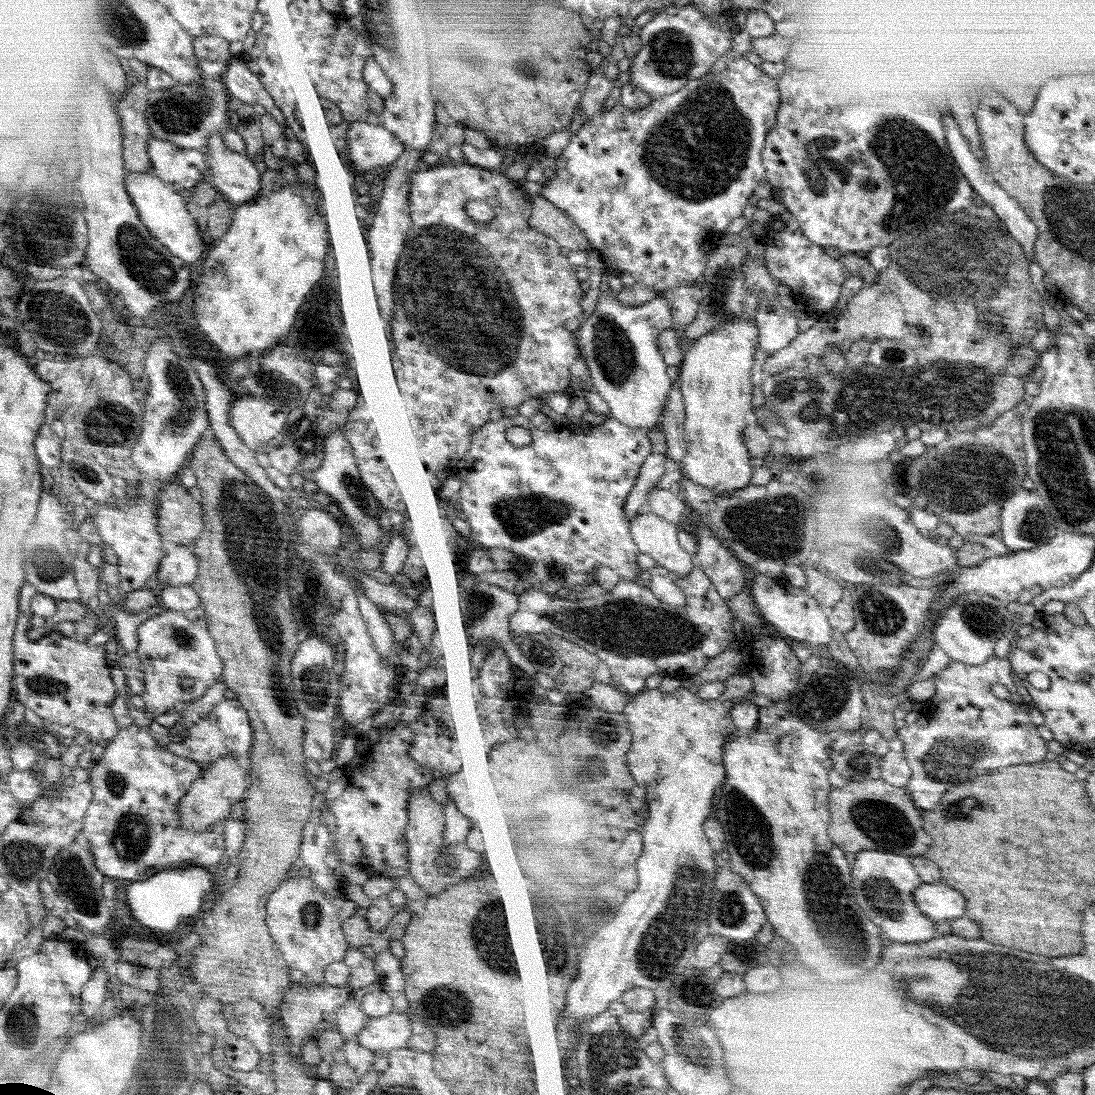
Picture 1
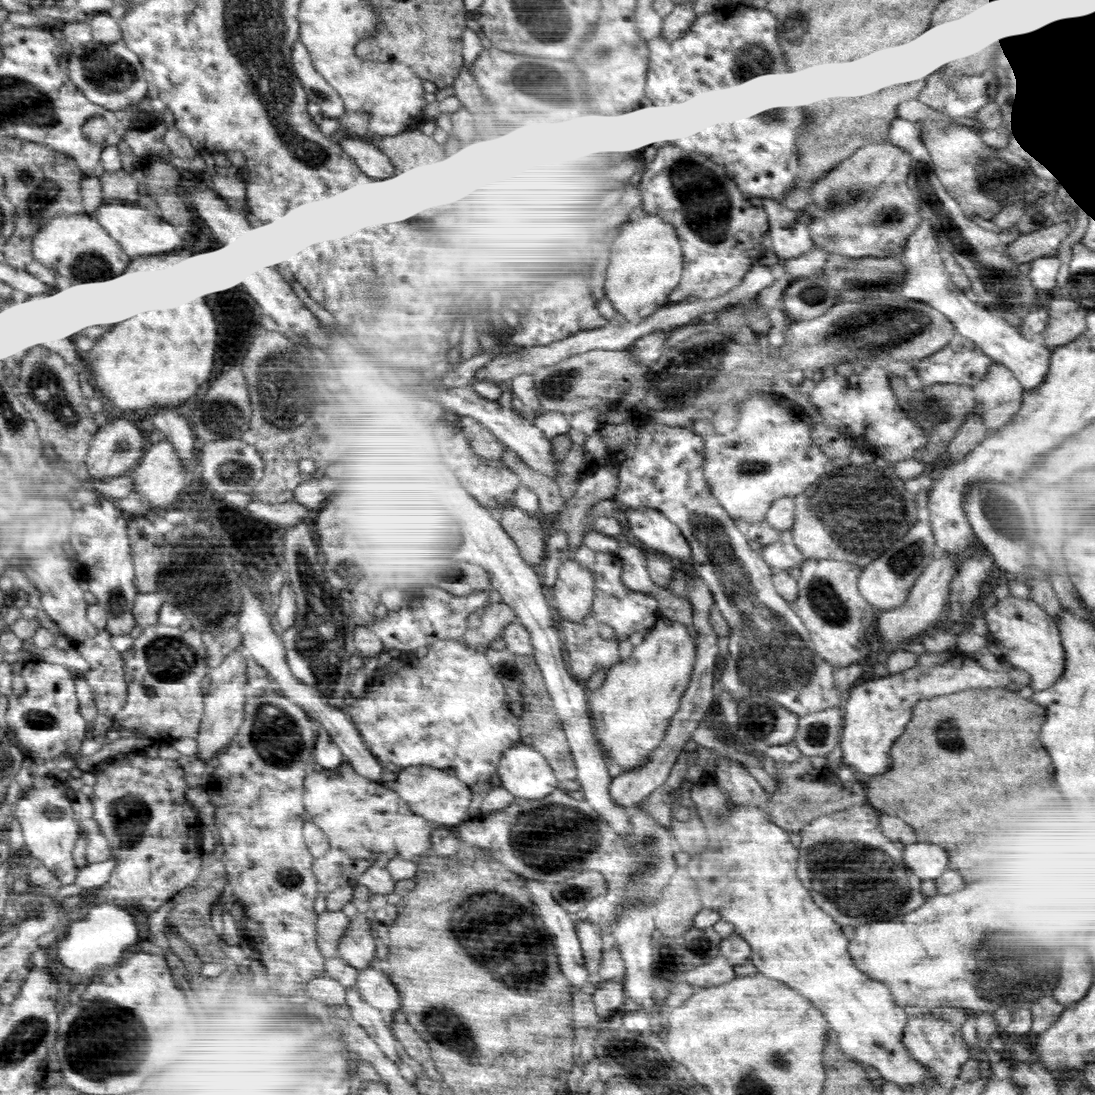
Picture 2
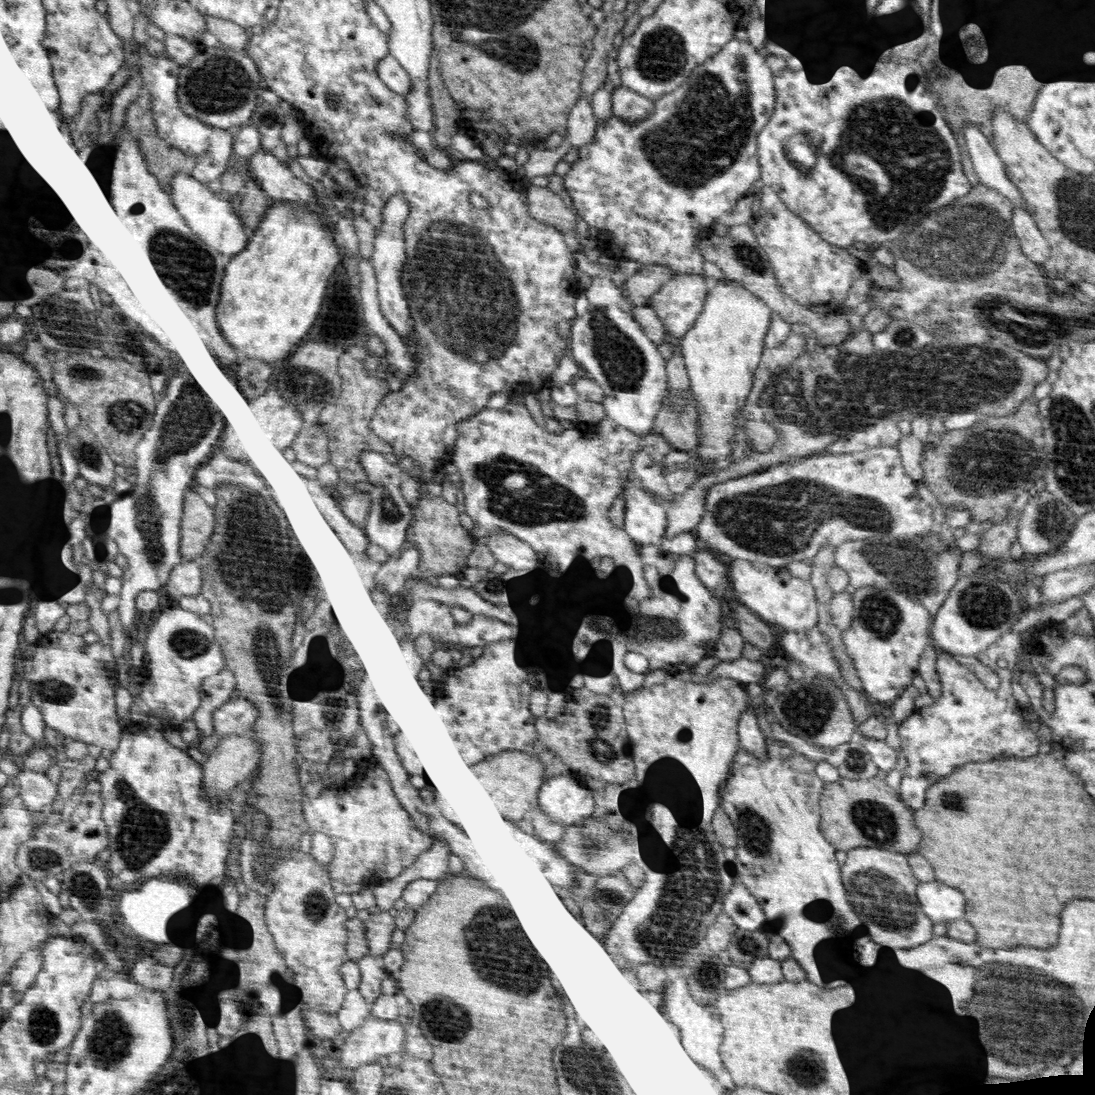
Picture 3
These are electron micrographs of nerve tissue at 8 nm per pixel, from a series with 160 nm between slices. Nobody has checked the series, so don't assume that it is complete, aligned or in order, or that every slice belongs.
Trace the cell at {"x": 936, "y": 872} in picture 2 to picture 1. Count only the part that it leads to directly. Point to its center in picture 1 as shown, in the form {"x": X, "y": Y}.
{"x": 939, "y": 903}

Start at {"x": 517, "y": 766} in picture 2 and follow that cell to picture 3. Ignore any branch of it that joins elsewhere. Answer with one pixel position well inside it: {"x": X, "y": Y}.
{"x": 567, "y": 800}

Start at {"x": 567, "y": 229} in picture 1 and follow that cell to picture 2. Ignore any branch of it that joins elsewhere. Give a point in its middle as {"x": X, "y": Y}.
{"x": 415, "y": 154}

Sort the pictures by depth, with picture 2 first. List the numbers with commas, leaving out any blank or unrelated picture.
2, 3, 1

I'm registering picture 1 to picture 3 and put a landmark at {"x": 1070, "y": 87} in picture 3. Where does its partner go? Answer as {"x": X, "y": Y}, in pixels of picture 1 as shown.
{"x": 1072, "y": 93}

